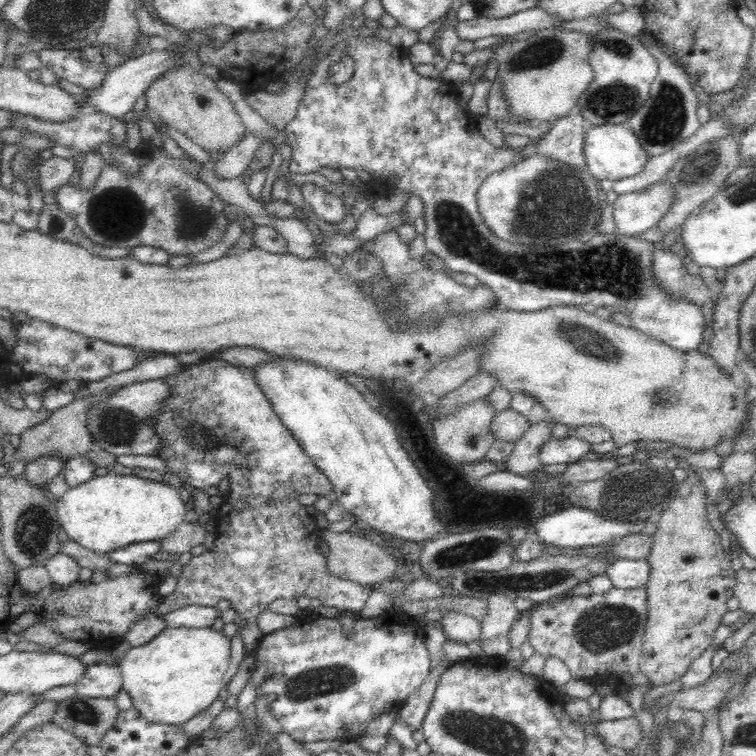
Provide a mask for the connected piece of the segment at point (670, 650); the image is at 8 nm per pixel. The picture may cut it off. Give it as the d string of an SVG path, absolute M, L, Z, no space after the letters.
M695 475L683 481L676 497L663 511L656 523L657 529L650 542L650 552L646 556L649 577L644 584L646 589L646 626L643 630L642 653L639 671L644 673L652 686L660 686L678 681L689 670L691 664L714 644L717 628L728 607L726 602L733 597L737 583L736 571L732 569L729 555L720 543L720 537L712 529L706 513L708 494Z

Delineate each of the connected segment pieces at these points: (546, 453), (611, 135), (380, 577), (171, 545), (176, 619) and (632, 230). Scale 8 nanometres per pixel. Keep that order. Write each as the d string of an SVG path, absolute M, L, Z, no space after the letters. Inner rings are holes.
M570 435L564 440L550 438L541 448L538 455L540 464L567 464L576 462L591 450L591 445L580 438Z
M623 123L586 127L584 140L582 140L582 155L584 155L587 170L598 181L602 179L622 180L622 178L636 175L640 173L643 165L648 162L650 157L646 155L642 145L638 143L638 137L634 131Z
M322 523L320 529L321 540L326 542L326 570L330 575L344 580L361 584L365 588L379 583L397 574L397 561L382 546L373 544L364 536L350 533L350 531L334 532Z
M182 522L168 536L160 541L160 552L181 555L189 552L195 546L202 544L204 531L208 527L202 527L199 523Z
M188 605L176 608L172 612L160 615L167 627L208 628L218 616L220 611L213 606Z
M663 179L644 190L618 195L612 205L615 232L634 236L656 227L658 220L668 212L672 196L672 185Z

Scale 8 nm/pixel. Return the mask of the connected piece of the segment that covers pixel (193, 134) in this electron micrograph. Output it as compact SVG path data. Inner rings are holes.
M177 65L168 72L162 72L148 88L144 90L148 108L156 111L158 116L199 144L209 153L215 150L228 150L236 142L240 142L240 136L244 134L245 127L240 120L240 115L230 103L224 93L219 91L215 82L196 71L189 65Z

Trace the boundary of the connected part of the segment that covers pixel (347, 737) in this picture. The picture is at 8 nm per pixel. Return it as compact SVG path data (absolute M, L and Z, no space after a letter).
M396 608L395 612L392 612L392 614L384 614L384 616L379 617L370 617L368 619L356 619L355 625L353 626L352 632L346 634L342 632L342 625L340 625L340 621L332 618L324 618L324 616L319 615L318 613L312 613L308 614L306 617L304 617L302 620L295 619L295 621L290 625L286 626L286 628L280 628L278 630L275 630L274 632L265 634L262 637L262 640L259 642L258 649L256 649L256 652L254 652L254 658L255 658L255 672L251 678L251 683L254 685L256 690L256 695L264 696L264 698L270 698L272 696L272 702L270 702L270 705L267 706L269 712L272 714L278 722L282 725L282 730L284 732L287 732L295 741L298 742L316 742L317 740L336 740L341 739L342 741L351 741L351 740L357 740L362 734L364 734L366 728L369 727L370 721L378 718L383 712L390 711L392 709L399 708L399 705L402 704L403 701L405 701L419 686L426 680L426 677L429 675L429 669L430 669L430 657L428 657L428 650L425 646L425 640L424 640L424 631L422 626L416 625L416 621L411 616L407 616L403 612L401 612L401 616L398 616L396 614Z

